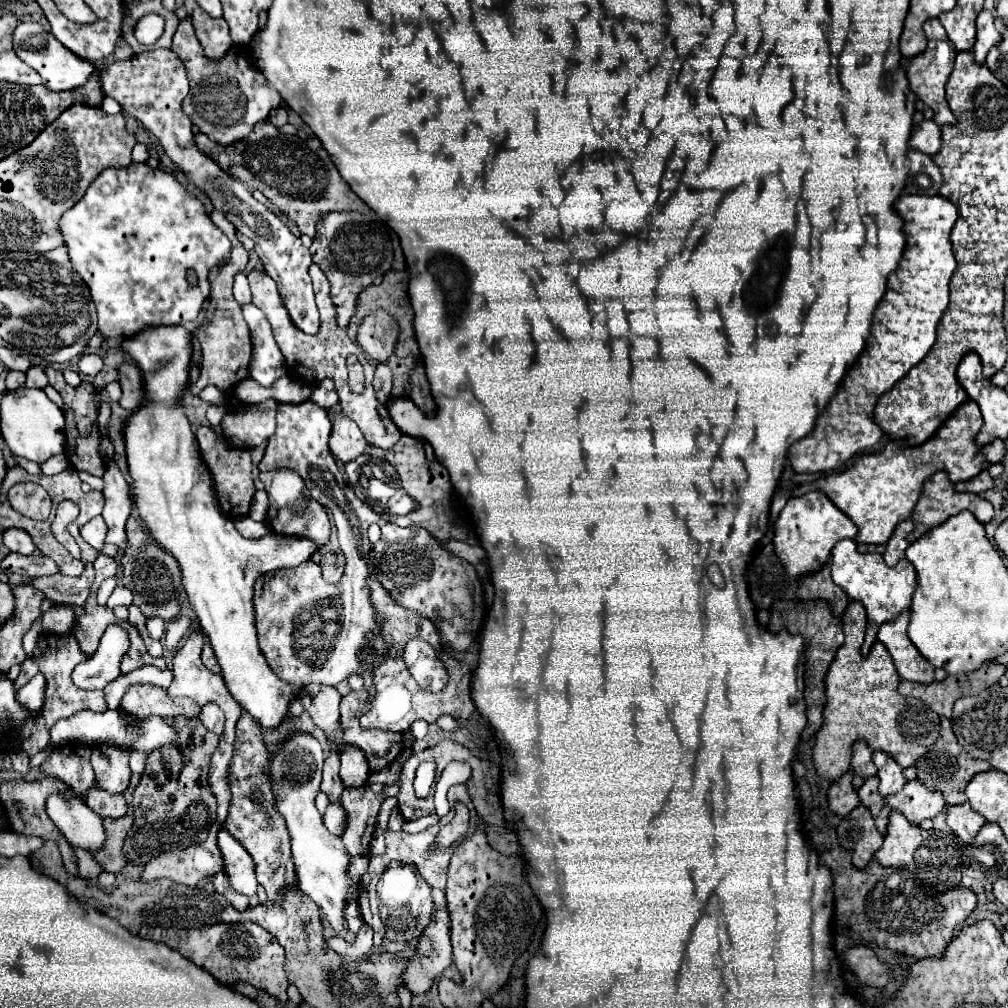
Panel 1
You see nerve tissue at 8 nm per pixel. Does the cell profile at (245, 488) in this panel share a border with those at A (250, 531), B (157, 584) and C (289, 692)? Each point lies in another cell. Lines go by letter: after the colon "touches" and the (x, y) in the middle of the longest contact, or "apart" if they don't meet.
A: touches (241, 517)
B: apart
C: touches (211, 479)

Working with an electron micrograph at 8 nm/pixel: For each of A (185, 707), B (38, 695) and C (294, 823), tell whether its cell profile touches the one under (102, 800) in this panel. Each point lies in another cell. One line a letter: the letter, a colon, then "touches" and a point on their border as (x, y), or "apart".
A: apart
B: apart
C: apart

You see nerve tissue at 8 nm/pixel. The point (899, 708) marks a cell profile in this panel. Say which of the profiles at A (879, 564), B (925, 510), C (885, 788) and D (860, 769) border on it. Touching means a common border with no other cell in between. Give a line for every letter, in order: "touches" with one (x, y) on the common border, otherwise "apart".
A: touches (865, 629)
B: apart
C: touches (890, 757)
D: touches (851, 750)

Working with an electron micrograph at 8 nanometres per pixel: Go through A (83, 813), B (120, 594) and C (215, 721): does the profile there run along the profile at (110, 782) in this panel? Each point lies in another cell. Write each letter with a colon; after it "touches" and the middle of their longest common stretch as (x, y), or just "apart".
A: apart
B: apart
C: apart

